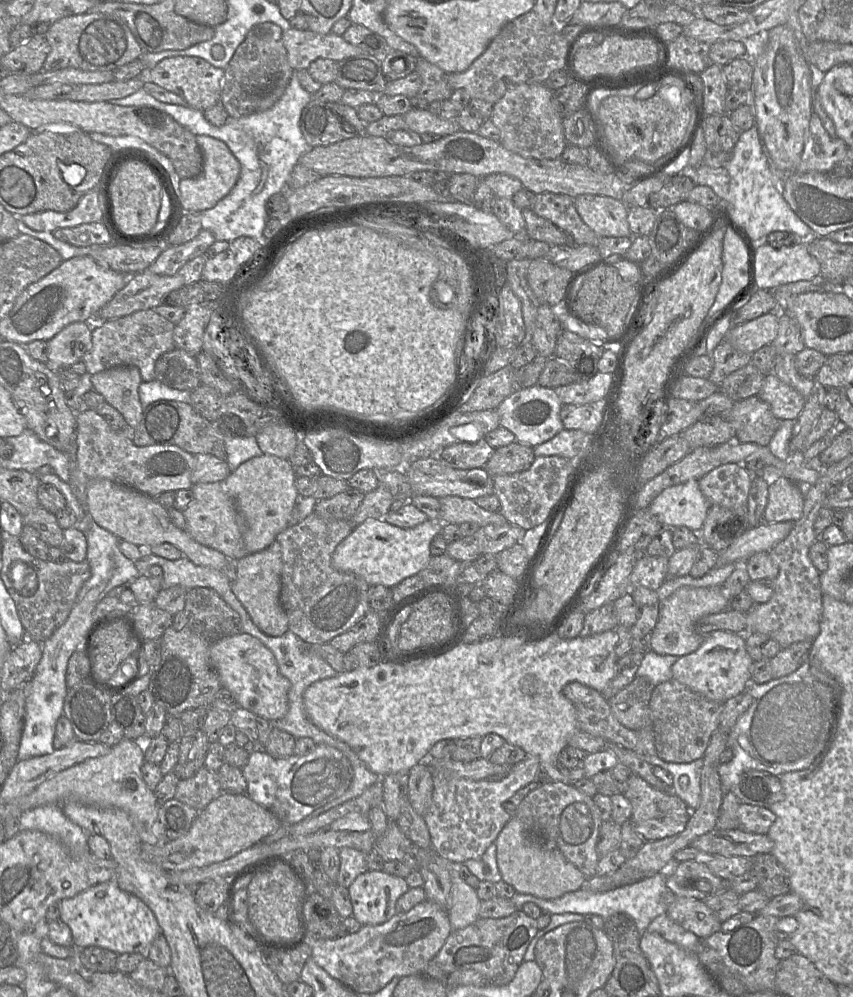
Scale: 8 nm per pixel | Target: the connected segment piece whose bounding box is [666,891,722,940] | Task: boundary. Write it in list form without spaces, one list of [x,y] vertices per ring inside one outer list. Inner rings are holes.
[[[668,891],[666,914],[701,940],[721,930],[722,923],[702,900],[678,897]]]

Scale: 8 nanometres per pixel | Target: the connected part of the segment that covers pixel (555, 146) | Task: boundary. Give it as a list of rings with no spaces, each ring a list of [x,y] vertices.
[[[522,83],[510,86],[492,109],[490,120],[500,130],[501,145],[522,157],[559,159],[567,142],[563,116],[558,111],[554,92],[545,83]]]

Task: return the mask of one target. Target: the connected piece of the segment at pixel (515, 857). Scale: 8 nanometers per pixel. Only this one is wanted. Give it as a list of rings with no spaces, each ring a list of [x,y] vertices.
[[[511,816],[495,840],[496,859],[502,881],[513,886],[517,893],[542,899],[555,899],[584,886],[587,878],[555,848],[532,843],[520,819]]]

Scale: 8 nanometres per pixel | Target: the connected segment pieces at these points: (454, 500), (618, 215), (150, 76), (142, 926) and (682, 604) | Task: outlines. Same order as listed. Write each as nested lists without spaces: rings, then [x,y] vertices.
[[[458,496],[438,498],[440,502],[440,521],[443,524],[460,525],[464,522],[476,523],[479,527],[504,525],[506,518],[500,512],[491,512],[479,507],[474,500]]]
[[[582,194],[574,198],[584,223],[600,237],[633,237],[627,221],[628,206],[608,196]]]
[[[174,56],[161,60],[149,71],[145,71],[145,81],[150,81],[182,97],[187,105],[205,111],[220,102],[225,70],[214,67],[203,58],[194,56]]]
[[[114,880],[91,886],[72,898],[58,902],[60,920],[71,930],[77,949],[89,946],[105,948],[120,955],[146,955],[151,943],[161,934],[154,913],[138,897],[121,890]]]
[[[683,586],[665,600],[659,601],[659,618],[648,638],[648,648],[660,655],[684,656],[696,651],[704,636],[695,631],[696,622],[709,614],[728,609],[729,601],[722,593],[722,586]]]

